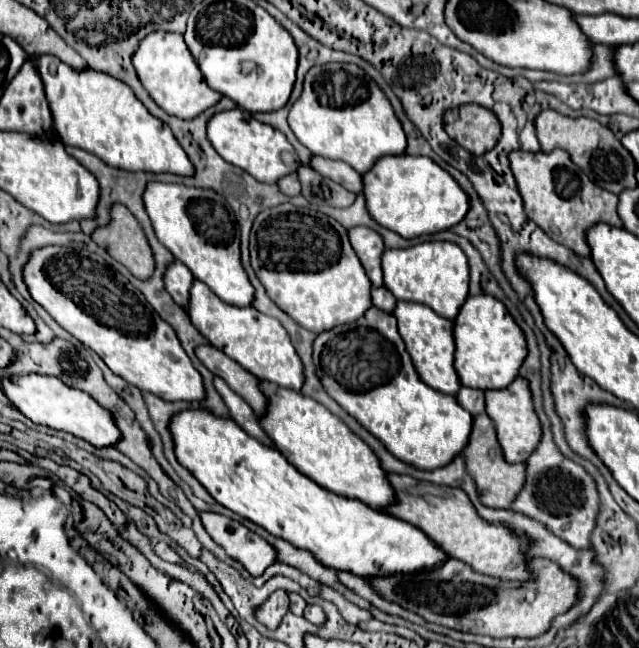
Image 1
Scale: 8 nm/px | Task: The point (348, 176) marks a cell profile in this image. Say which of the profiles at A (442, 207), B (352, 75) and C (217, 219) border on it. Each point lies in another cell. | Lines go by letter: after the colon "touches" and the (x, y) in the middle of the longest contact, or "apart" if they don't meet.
A: touches (361, 184)
B: touches (340, 161)
C: apart

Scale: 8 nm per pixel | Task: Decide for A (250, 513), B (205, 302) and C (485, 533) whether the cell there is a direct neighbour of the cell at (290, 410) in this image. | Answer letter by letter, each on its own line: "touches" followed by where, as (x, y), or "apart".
A: touches (319, 484)
B: touches (279, 385)
C: touches (392, 490)

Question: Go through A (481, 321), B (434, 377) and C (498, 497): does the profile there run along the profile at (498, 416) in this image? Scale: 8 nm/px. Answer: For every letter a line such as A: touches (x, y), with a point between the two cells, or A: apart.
A: touches (500, 388)
B: apart
C: touches (499, 444)

